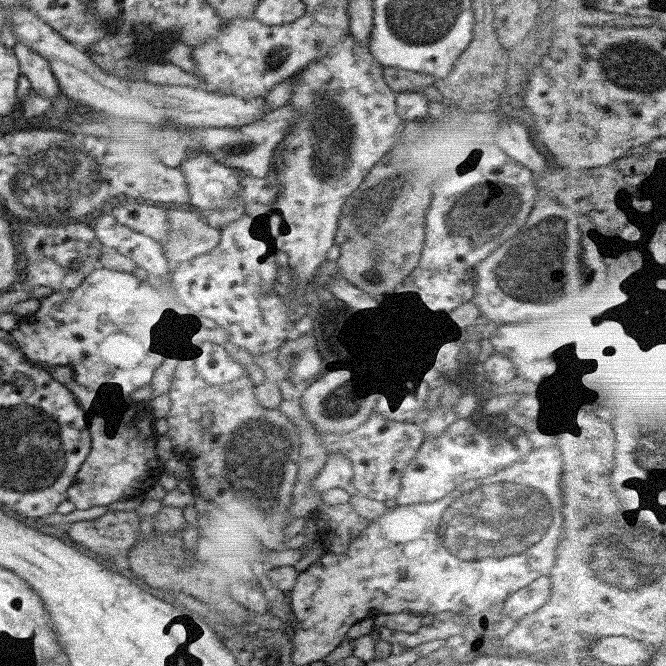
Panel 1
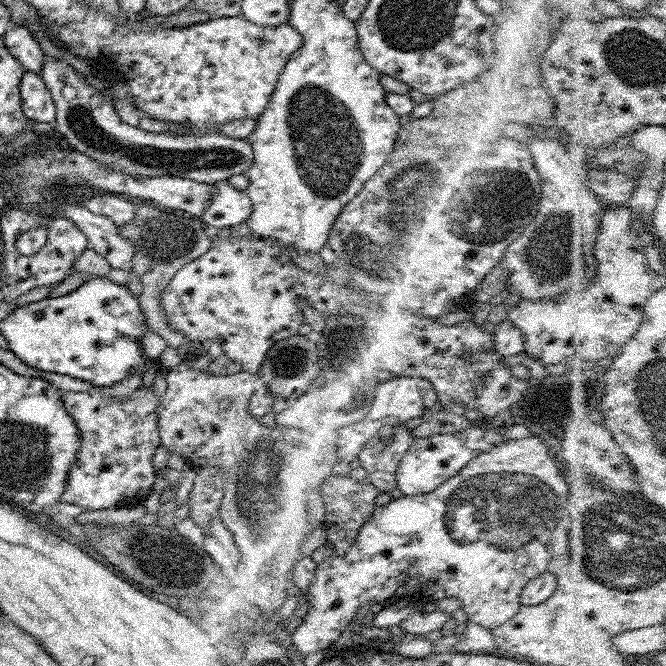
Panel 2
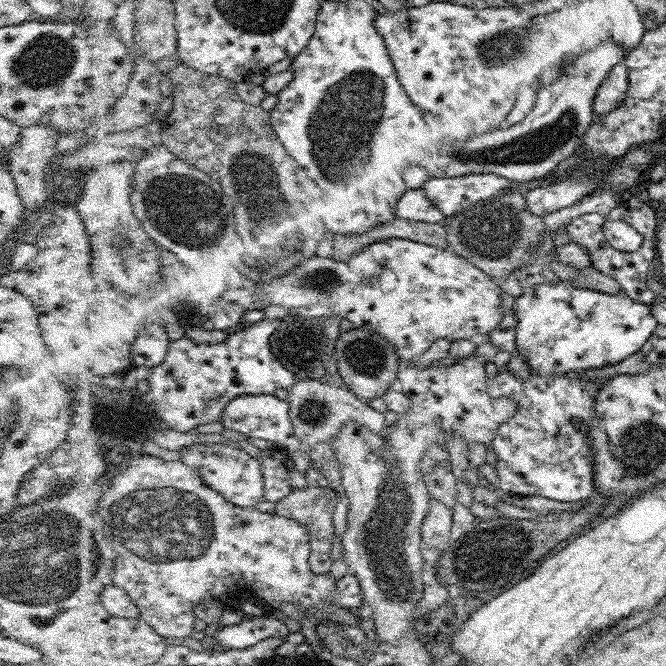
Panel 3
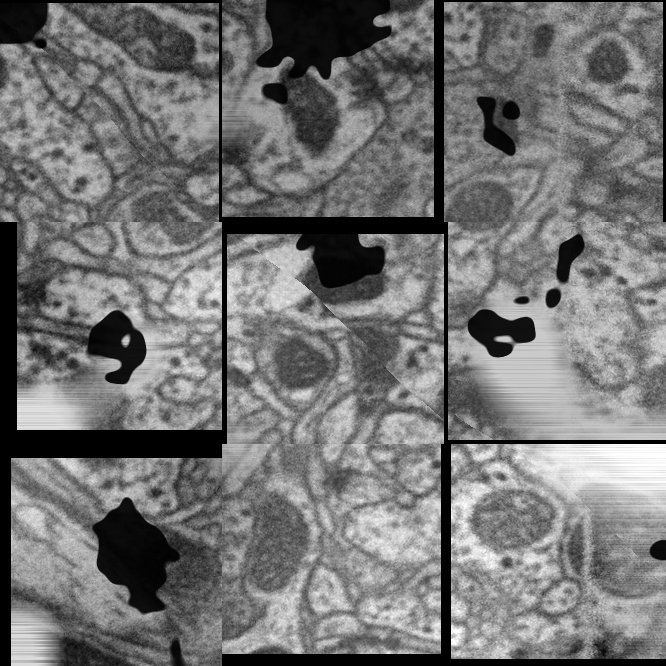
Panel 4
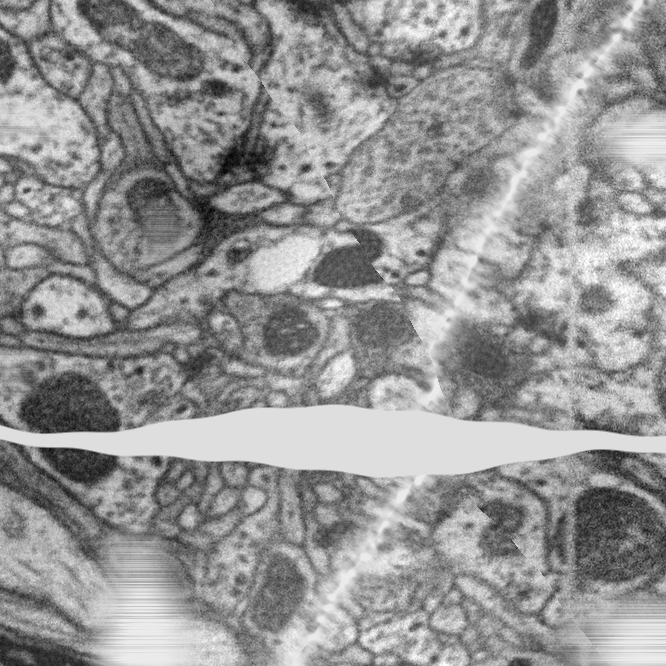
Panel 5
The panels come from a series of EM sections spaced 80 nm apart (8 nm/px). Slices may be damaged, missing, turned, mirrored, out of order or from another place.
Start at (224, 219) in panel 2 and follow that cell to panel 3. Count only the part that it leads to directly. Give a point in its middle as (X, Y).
(414, 205)

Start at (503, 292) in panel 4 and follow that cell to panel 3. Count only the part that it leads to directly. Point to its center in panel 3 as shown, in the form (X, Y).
(150, 351)

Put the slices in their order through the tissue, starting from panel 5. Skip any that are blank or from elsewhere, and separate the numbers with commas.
5, 4, 3, 2, 1

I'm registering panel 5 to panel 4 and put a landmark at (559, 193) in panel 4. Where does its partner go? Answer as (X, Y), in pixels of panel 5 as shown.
(570, 149)

